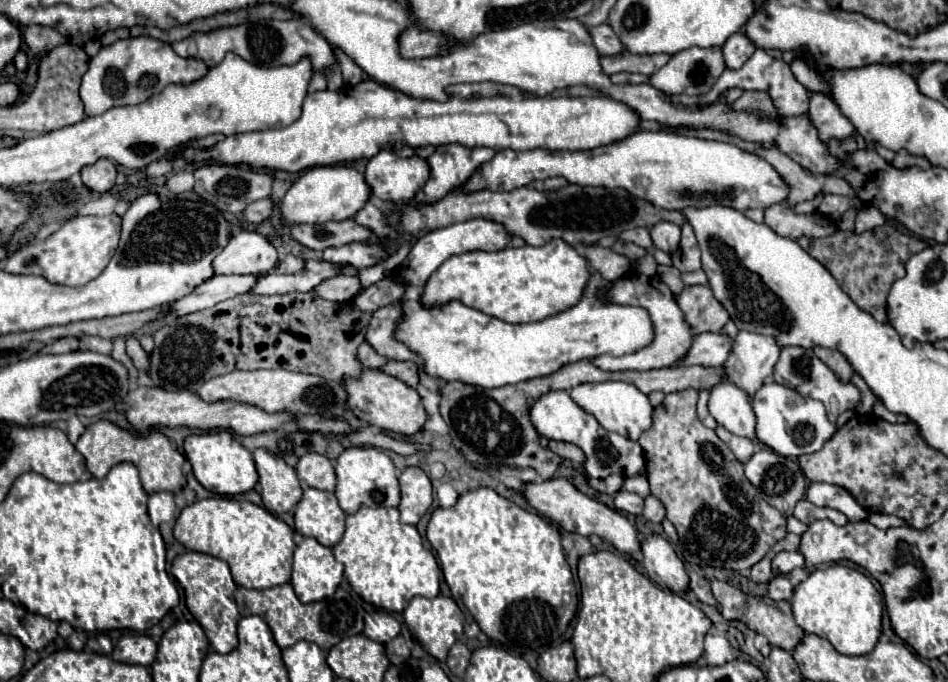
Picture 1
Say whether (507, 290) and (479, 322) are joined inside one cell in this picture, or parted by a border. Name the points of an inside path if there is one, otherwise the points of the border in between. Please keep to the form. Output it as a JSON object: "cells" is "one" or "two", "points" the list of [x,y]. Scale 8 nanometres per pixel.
{"cells":"two","points":[[461,302],[468,304],[473,309],[477,309],[477,311],[491,315],[491,317],[515,324]]}

